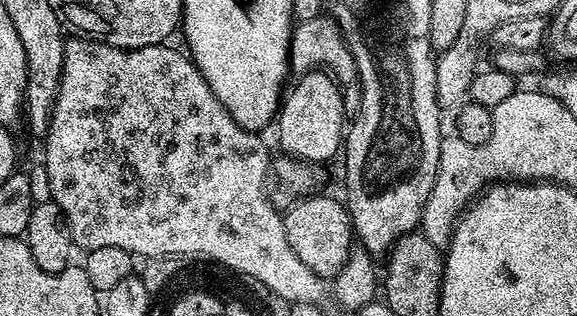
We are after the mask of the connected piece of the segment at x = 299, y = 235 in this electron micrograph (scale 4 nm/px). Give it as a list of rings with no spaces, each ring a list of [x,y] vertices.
[[[310,195],[302,197],[289,210],[284,210],[285,234],[287,243],[291,243],[291,251],[315,271],[322,279],[332,279],[345,266],[349,254],[355,248],[353,223],[349,220],[349,210],[333,197],[317,197]]]

